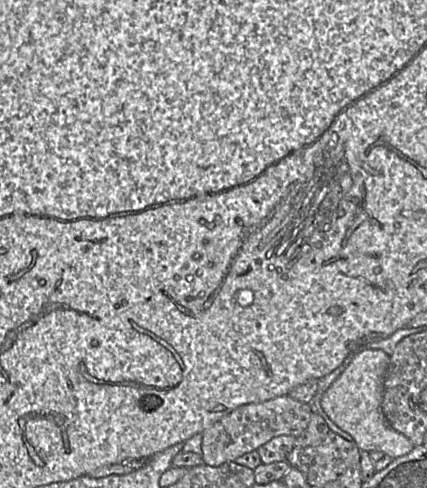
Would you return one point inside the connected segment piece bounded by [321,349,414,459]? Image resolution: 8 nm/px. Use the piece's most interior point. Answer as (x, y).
(353, 402)

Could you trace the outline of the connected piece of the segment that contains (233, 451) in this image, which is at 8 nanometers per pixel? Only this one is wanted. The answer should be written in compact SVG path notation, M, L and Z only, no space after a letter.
M289 395L260 403L242 405L201 433L202 464L220 466L234 461L245 453L259 449L274 437L281 435L297 437L303 434L308 427L311 413L311 404L299 402Z

